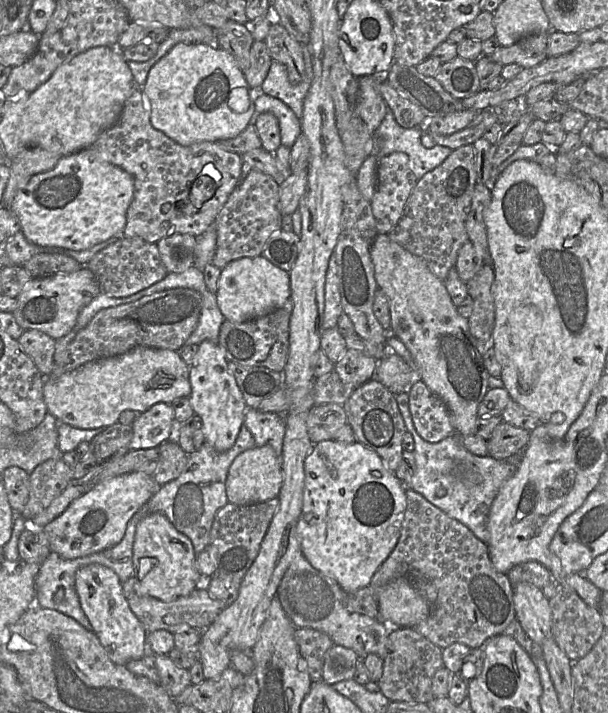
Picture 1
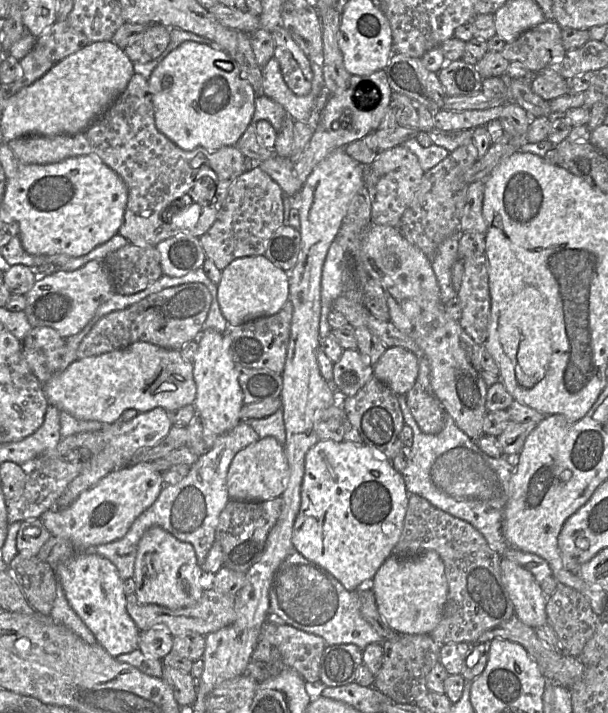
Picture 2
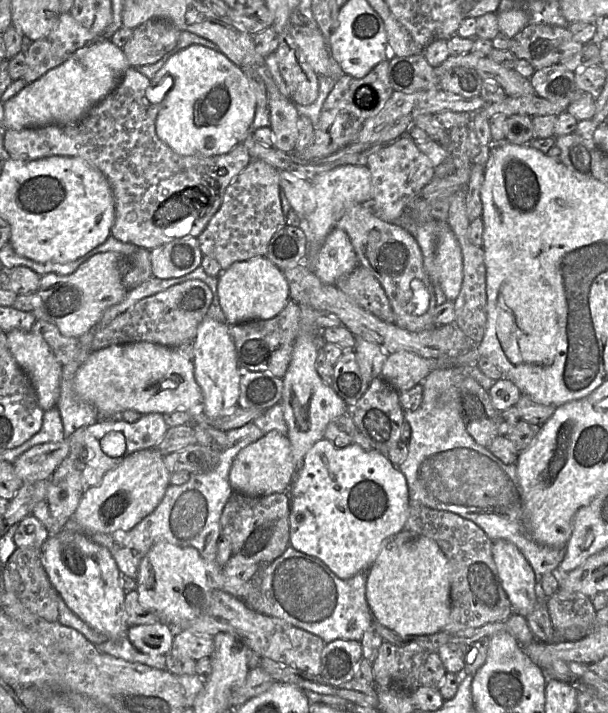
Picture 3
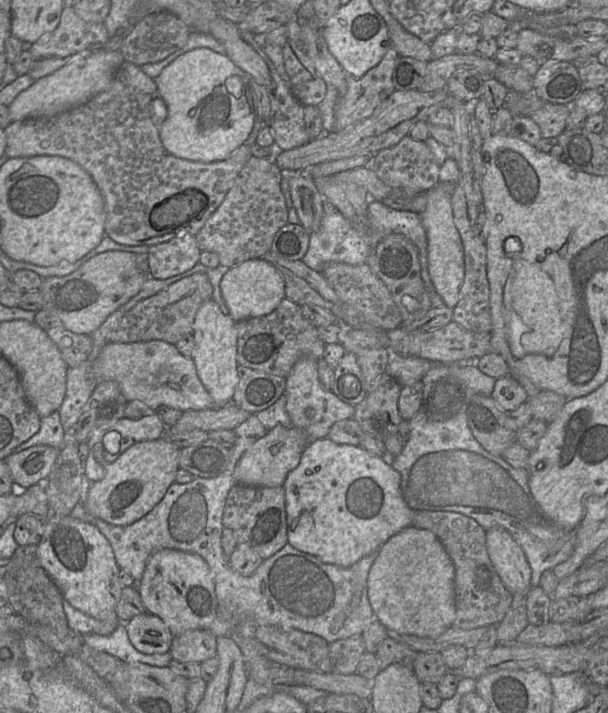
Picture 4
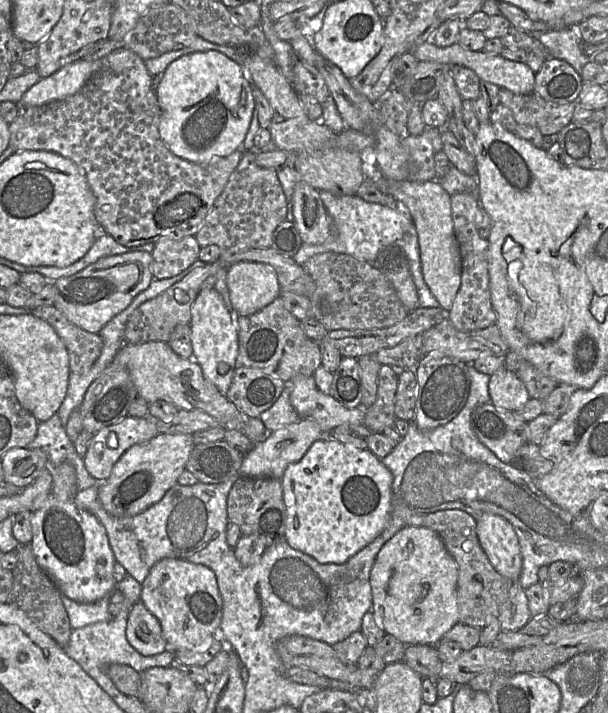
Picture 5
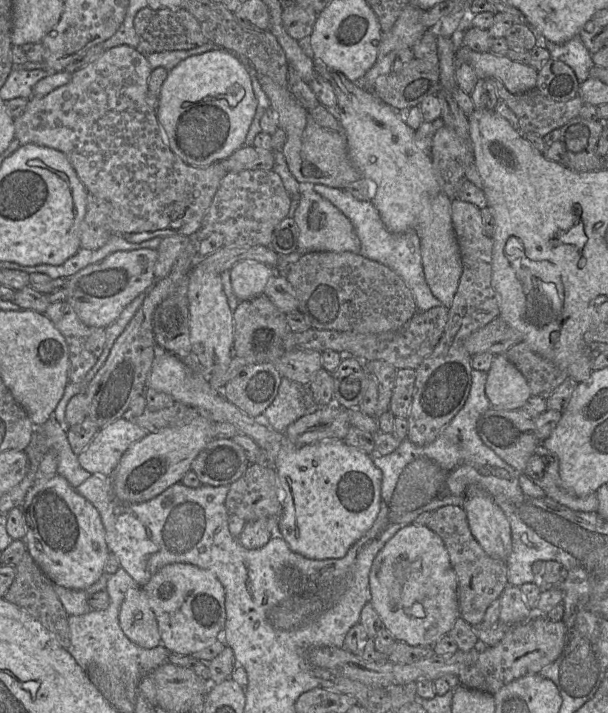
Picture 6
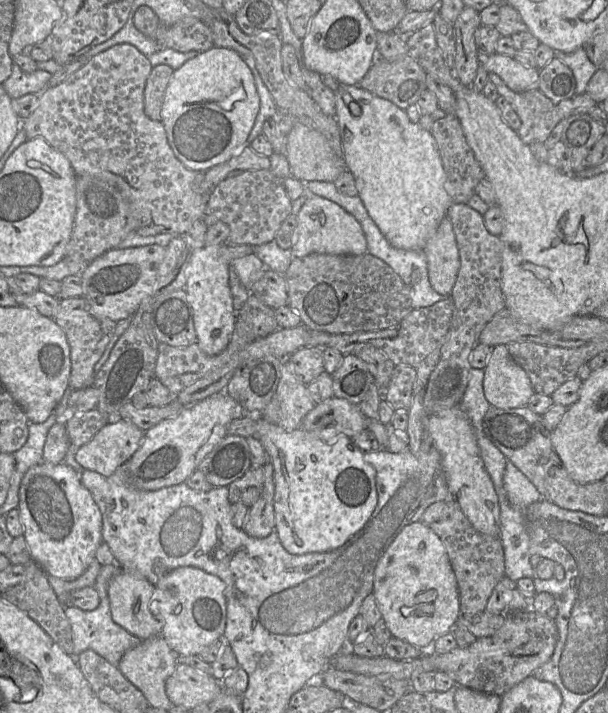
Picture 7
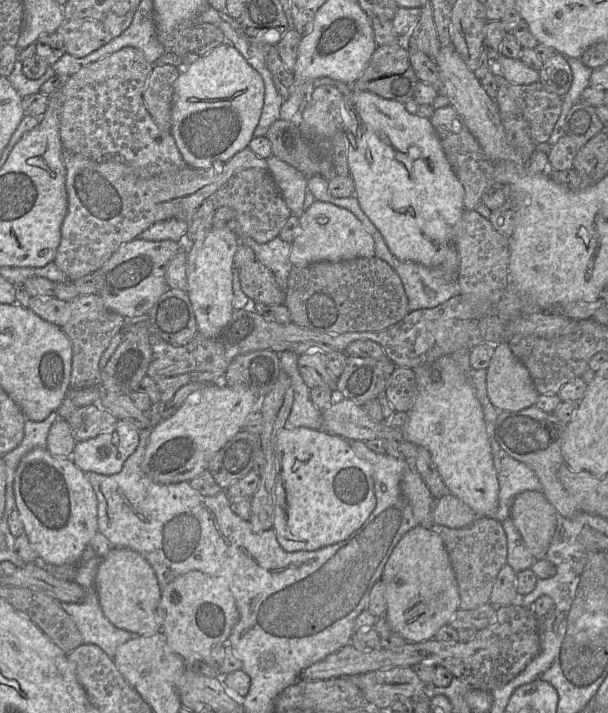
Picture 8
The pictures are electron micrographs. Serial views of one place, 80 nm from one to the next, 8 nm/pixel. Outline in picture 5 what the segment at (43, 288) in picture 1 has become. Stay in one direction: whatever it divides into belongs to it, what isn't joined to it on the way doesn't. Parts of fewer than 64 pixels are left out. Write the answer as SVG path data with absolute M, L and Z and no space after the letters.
M145 251L102 257L71 276L53 281L58 289L54 306L79 328L99 333L114 316L128 307L139 293L149 287L154 279L152 263L152 253Z

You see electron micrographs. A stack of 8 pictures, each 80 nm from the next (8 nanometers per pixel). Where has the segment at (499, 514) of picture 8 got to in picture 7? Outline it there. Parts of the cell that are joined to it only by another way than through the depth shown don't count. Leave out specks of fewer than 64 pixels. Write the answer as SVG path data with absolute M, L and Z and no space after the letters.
M508 459L503 486L514 508L524 510L530 504L545 499L535 485Z

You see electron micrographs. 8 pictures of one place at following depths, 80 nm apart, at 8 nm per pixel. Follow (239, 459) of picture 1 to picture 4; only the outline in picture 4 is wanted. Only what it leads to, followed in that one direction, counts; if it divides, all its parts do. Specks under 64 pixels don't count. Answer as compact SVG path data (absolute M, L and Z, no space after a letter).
M280 425L274 427L241 456L234 469L235 482L257 487L283 487L288 473L299 465L302 453L309 443L307 434L299 428Z

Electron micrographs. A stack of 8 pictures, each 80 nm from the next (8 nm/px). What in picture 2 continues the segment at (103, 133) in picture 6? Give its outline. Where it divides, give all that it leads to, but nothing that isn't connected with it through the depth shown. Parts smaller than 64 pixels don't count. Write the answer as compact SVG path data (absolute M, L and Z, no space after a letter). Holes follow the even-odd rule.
M134 73L126 89L113 105L89 128L75 135L40 136L32 135L17 138L7 143L15 157L24 164L52 164L69 157L96 155L124 180L128 188L128 201L124 220L118 234L129 243L140 247L156 247L158 243L178 234L201 237L214 223L219 210L233 182L246 170L247 159L235 146L226 146L218 150L206 150L197 147L185 151L158 131L155 125L155 112L149 92L148 80ZM203 167L211 168L217 175L216 191L210 203L201 205L201 198L193 192L194 181L207 176ZM188 194L194 201L190 206L180 205L181 196Z

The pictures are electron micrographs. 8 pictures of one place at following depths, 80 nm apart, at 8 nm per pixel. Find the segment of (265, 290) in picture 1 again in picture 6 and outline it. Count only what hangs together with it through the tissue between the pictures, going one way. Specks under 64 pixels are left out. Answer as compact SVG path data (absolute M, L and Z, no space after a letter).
M255 260L237 262L230 269L231 284L236 297L242 302L263 295L274 271L270 266Z

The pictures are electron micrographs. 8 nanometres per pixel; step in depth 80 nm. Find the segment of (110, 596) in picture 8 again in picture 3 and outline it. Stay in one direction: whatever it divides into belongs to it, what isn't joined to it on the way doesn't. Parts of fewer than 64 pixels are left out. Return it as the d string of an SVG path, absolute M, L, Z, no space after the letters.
M166 622L130 626L127 637L141 653L167 656L172 649L175 629Z

